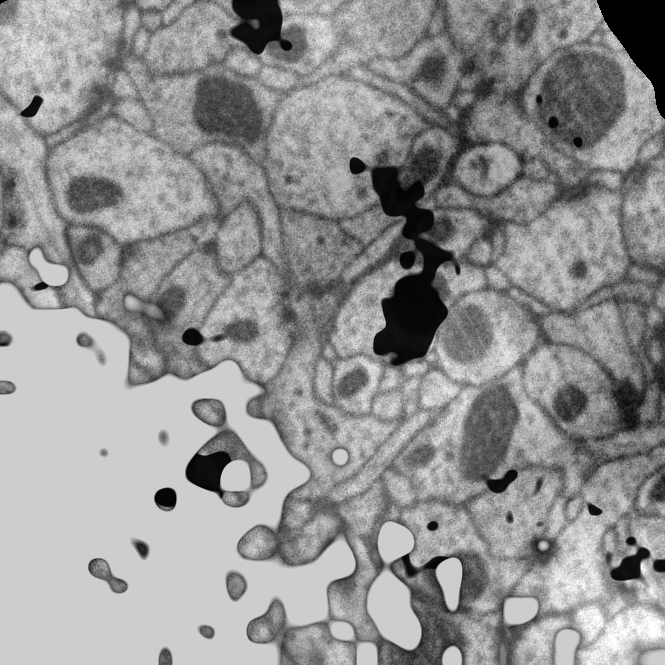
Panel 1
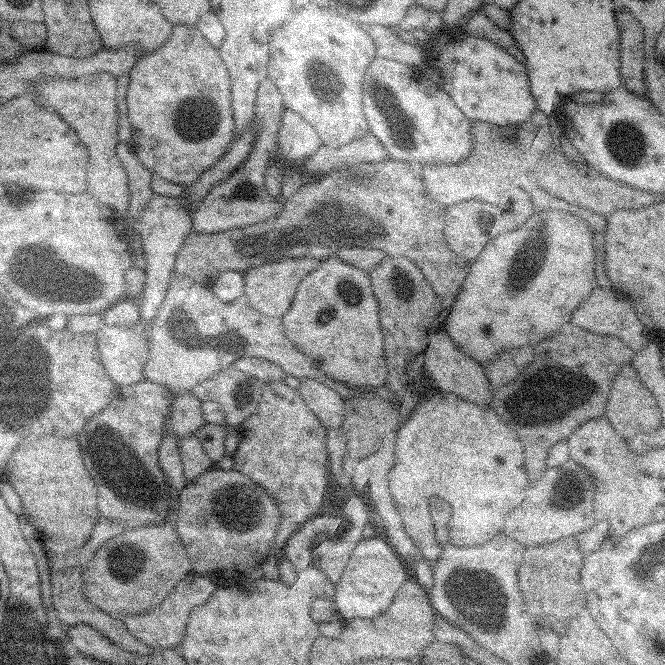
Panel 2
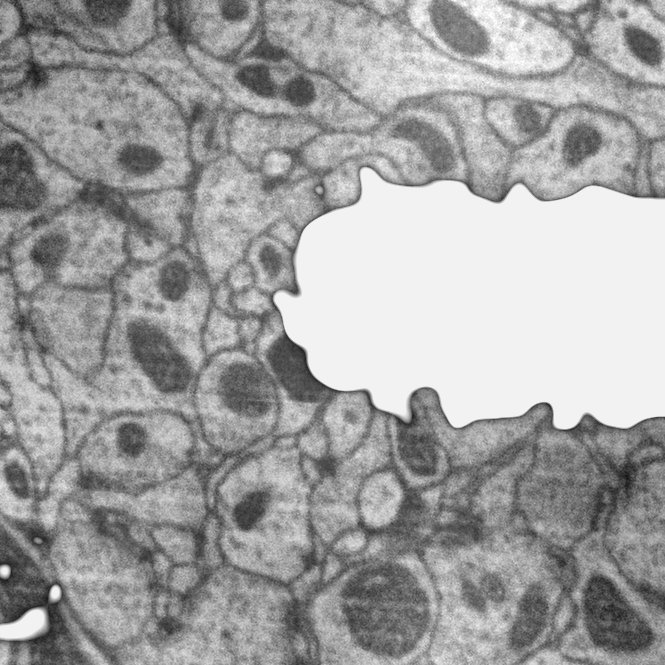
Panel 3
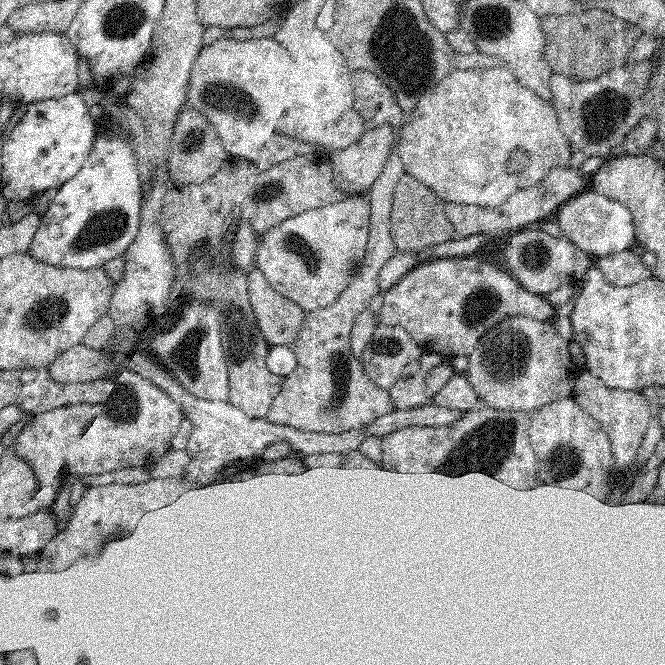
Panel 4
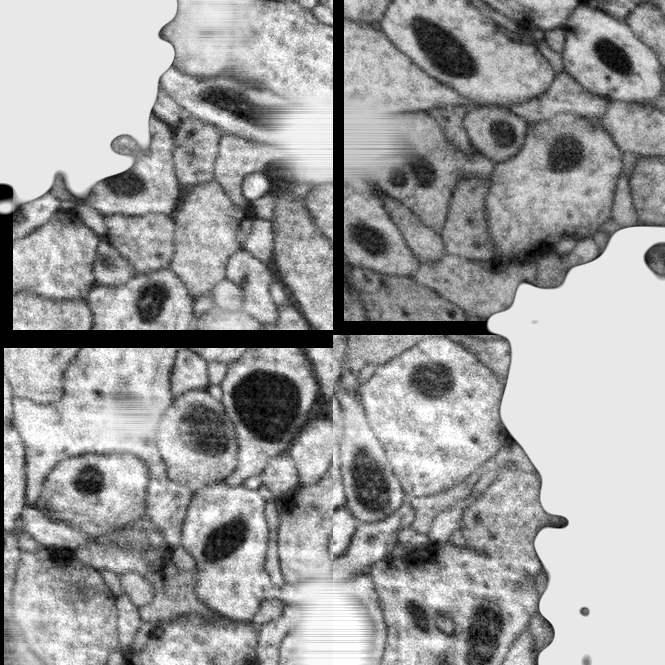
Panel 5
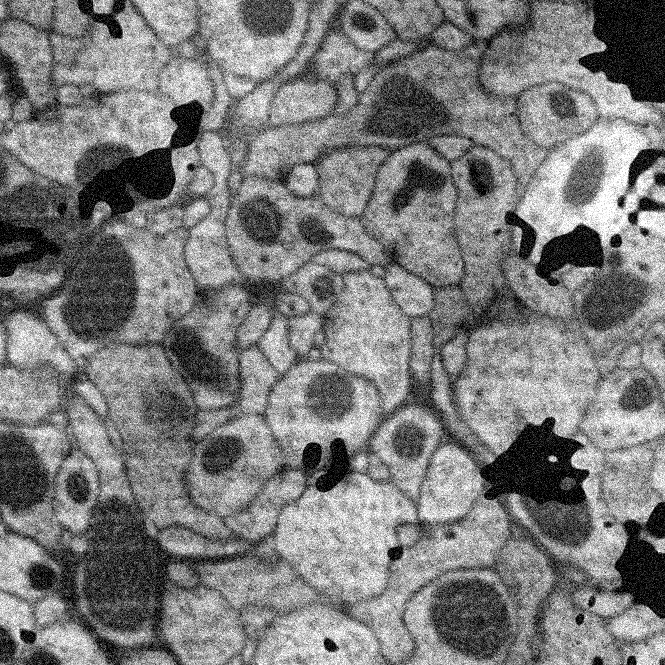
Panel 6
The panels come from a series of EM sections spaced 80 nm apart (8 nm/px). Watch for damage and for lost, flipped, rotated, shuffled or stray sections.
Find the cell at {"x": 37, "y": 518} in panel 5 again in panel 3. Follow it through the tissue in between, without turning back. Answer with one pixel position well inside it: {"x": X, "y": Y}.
{"x": 179, "y": 502}

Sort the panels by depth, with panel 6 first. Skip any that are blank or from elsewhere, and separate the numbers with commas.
6, 2, 4, 1, 3, 5

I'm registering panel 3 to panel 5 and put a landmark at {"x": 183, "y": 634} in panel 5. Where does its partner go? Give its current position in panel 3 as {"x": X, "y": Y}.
{"x": 219, "y": 594}

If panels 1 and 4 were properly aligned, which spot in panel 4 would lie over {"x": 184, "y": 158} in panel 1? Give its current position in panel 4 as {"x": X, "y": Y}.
{"x": 339, "y": 73}

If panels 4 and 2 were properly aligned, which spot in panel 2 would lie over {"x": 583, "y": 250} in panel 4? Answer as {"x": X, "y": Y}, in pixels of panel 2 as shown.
{"x": 343, "y": 568}

